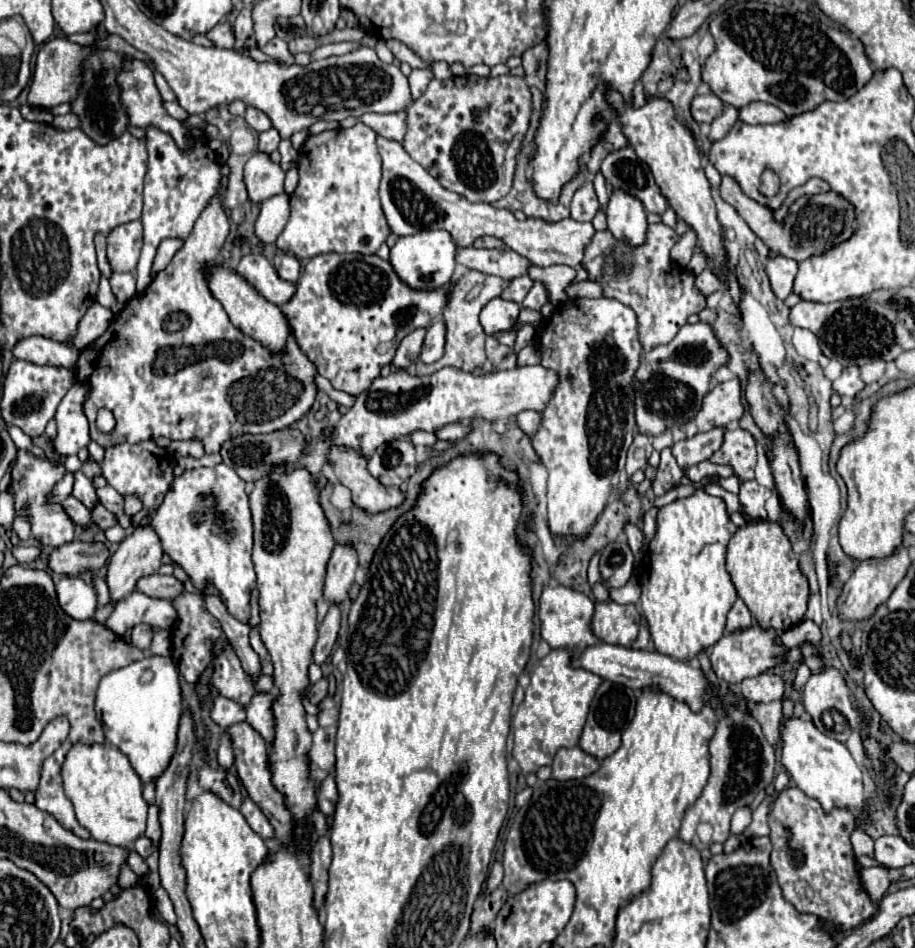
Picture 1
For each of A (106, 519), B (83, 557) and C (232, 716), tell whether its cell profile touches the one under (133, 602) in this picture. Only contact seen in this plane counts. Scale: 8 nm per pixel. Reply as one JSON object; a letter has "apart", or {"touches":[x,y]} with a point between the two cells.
{"A":"apart","B":"apart","C":"apart"}

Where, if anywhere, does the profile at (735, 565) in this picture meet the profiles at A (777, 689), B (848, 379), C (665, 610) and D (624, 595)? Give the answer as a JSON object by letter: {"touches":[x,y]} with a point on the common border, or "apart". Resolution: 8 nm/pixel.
{"A":"apart","B":"apart","C":{"touches":[727,570]},"D":"apart"}

